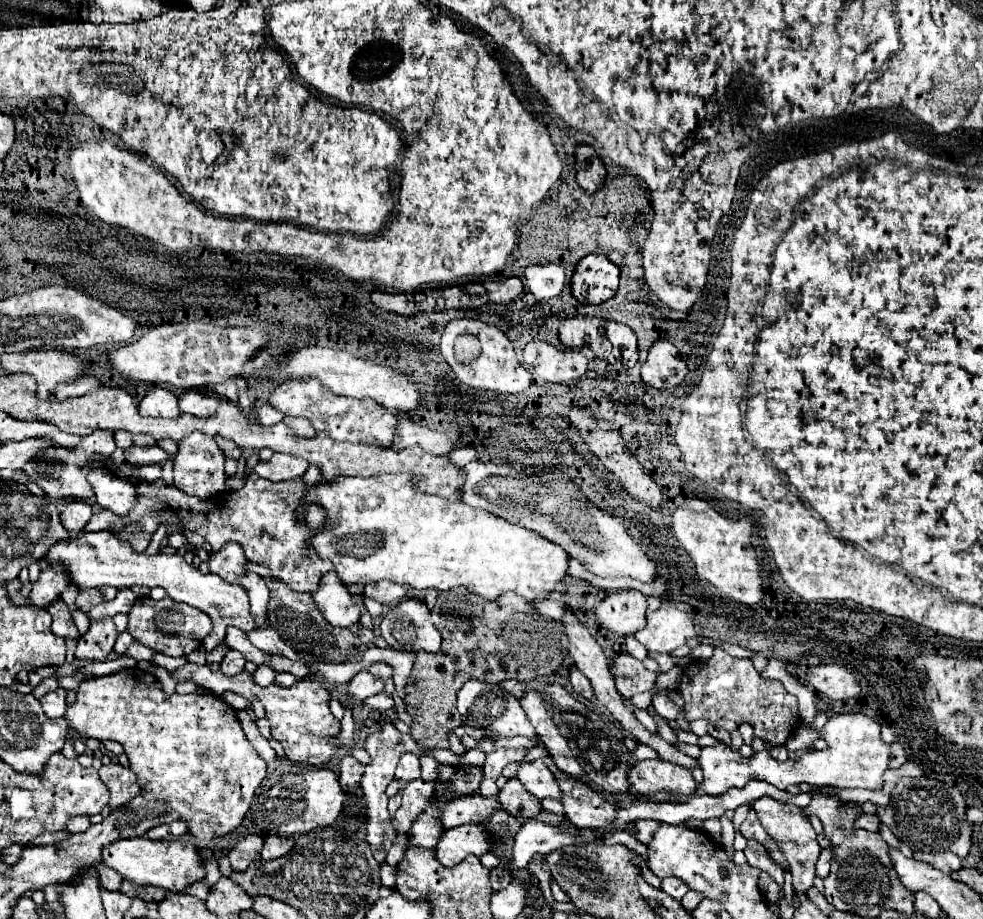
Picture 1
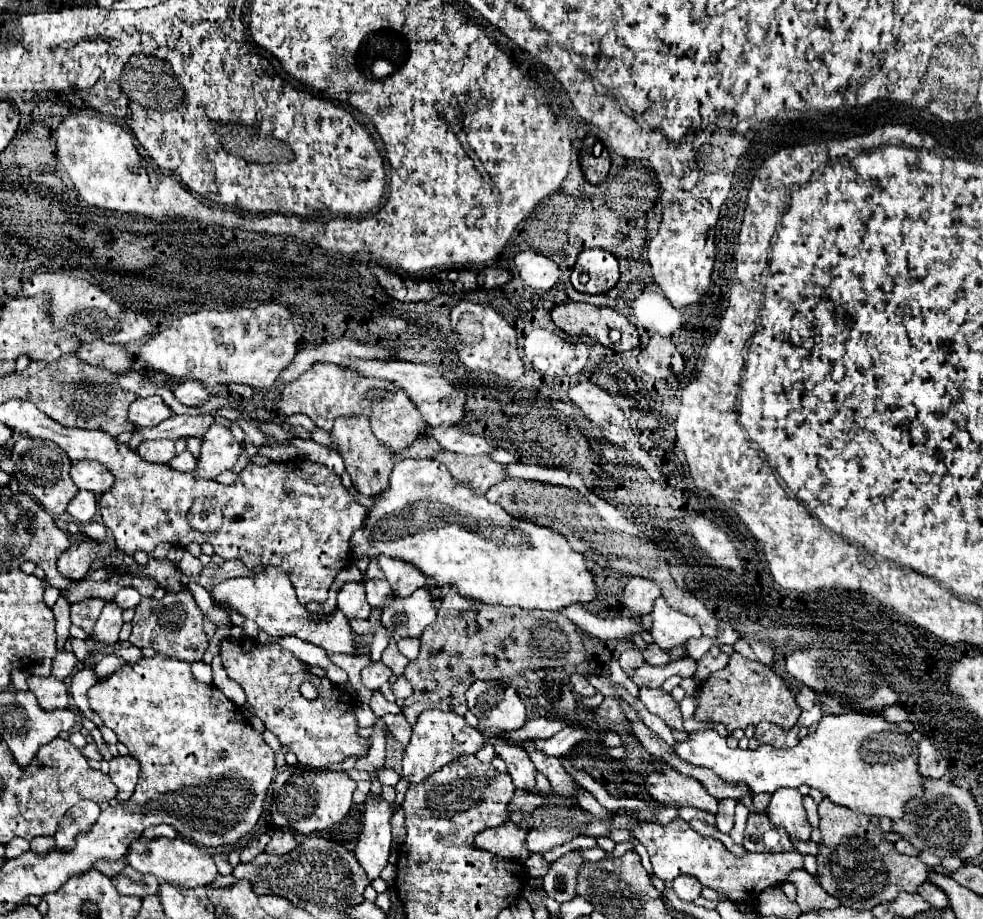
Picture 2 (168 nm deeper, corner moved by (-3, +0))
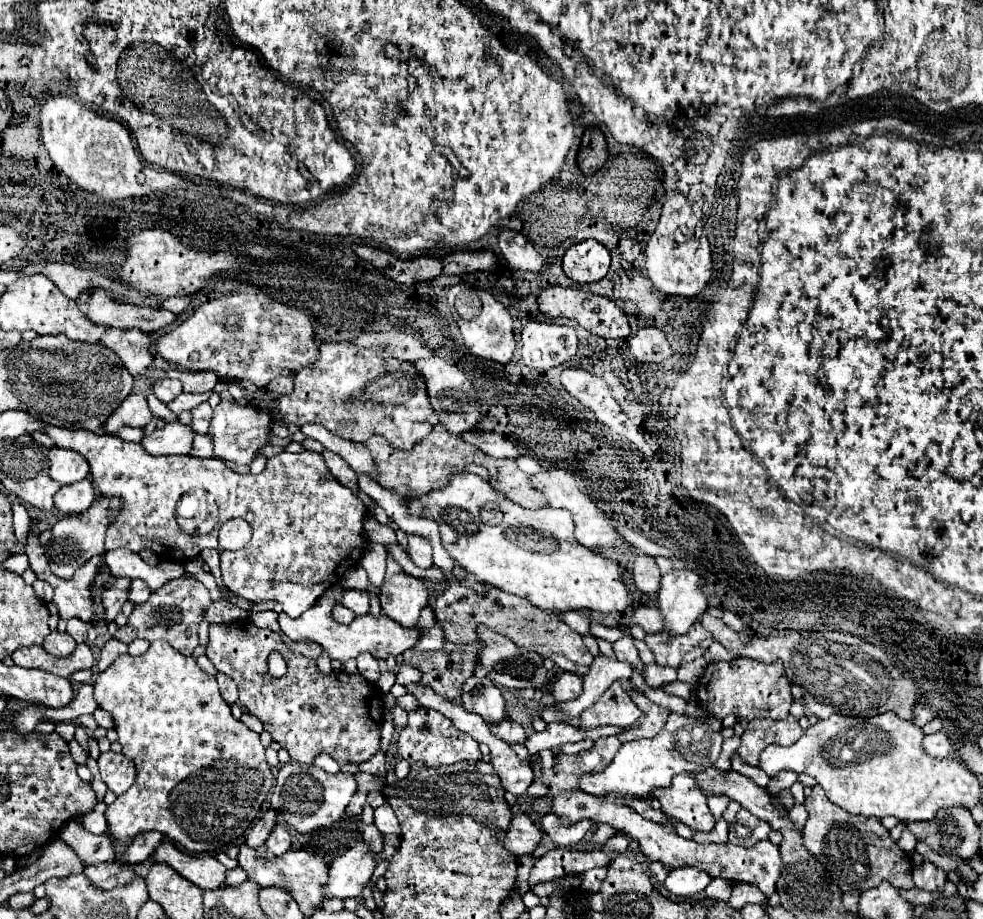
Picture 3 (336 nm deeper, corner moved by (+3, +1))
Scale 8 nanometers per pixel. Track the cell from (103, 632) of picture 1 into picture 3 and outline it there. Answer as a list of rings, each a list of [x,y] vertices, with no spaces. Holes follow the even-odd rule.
[[[118,576],[118,578],[114,578],[114,582],[110,584],[110,588],[104,590],[102,602],[104,602],[104,612],[106,612],[106,624],[116,618],[116,614],[122,610],[124,602],[128,600],[130,582],[132,582],[132,578],[122,578],[122,576]]]

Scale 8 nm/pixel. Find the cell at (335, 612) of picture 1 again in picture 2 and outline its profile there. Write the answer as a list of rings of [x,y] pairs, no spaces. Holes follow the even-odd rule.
[[[344,583],[338,591],[338,609],[352,621],[352,619],[368,619],[370,605],[366,601],[364,583]]]

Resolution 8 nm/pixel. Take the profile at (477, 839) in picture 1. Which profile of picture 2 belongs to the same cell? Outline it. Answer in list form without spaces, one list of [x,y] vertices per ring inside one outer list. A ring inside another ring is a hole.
[[[508,821],[506,825],[488,827],[476,833],[474,847],[480,847],[492,855],[500,855],[506,859],[526,861],[530,853],[524,847],[524,837],[526,837],[526,829]]]

